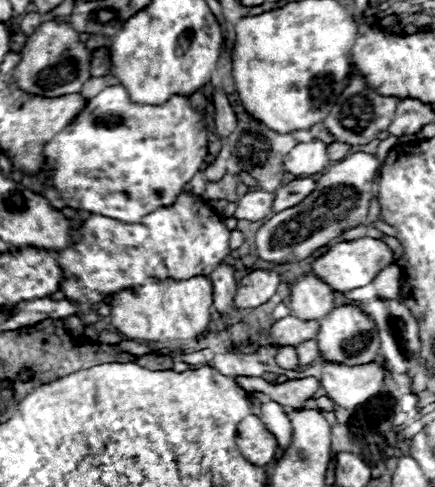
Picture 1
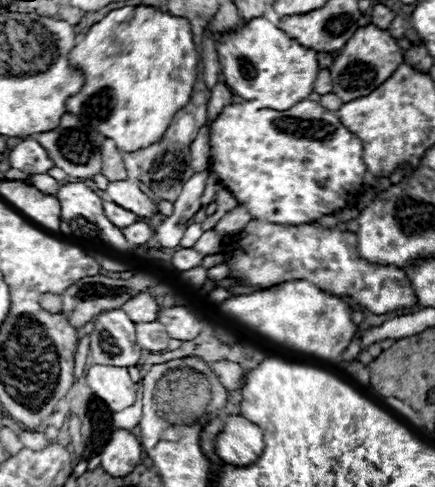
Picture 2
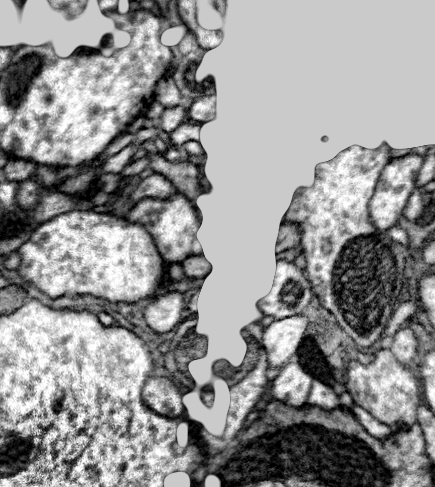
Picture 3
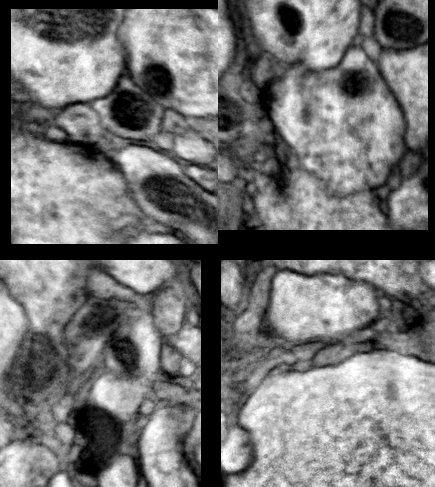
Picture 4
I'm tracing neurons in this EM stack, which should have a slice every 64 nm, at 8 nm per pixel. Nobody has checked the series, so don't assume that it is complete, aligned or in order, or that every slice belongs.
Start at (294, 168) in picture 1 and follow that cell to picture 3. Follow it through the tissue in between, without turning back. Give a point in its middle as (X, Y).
(205, 111)

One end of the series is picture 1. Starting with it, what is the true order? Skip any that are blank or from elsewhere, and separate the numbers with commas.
1, 4, 2, 3

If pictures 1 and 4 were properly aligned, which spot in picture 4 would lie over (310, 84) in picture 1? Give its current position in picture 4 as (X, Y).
(169, 75)

